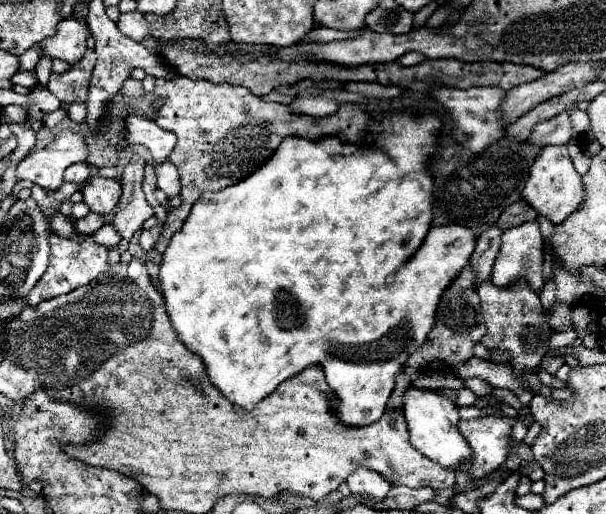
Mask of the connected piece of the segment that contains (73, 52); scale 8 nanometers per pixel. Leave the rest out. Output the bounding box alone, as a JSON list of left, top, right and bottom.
[43,19,91,63]

